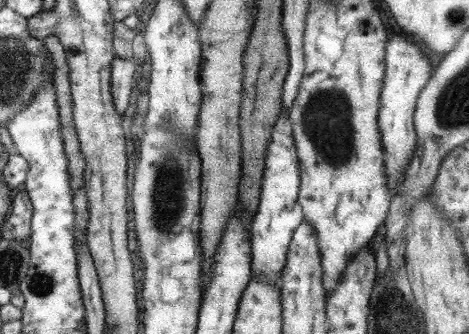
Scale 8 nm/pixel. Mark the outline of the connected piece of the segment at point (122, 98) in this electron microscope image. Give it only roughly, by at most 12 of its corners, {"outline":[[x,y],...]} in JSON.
{"outline":[[116,56],[111,91],[120,116],[128,108],[136,67]]}

